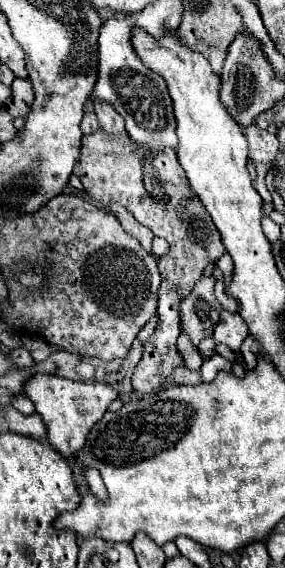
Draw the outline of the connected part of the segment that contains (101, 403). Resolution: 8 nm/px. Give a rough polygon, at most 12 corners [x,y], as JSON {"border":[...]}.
{"border":[[33,376],[25,394],[65,458],[119,398],[109,384]]}

